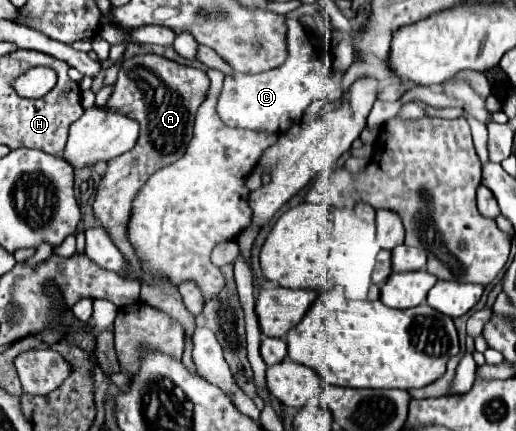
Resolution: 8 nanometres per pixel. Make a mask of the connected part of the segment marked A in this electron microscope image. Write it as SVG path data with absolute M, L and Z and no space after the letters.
M138 54L130 60L124 60L120 66L120 74L114 84L112 96L106 102L106 110L124 112L132 120L138 120L140 138L128 154L108 160L108 168L96 188L92 212L100 226L108 232L110 240L114 240L114 244L120 248L122 256L126 256L126 262L130 264L128 272L132 272L134 276L140 274L140 266L126 236L132 200L154 172L174 164L184 156L192 138L198 106L204 102L208 86L210 80L206 72L166 60L156 54Z

